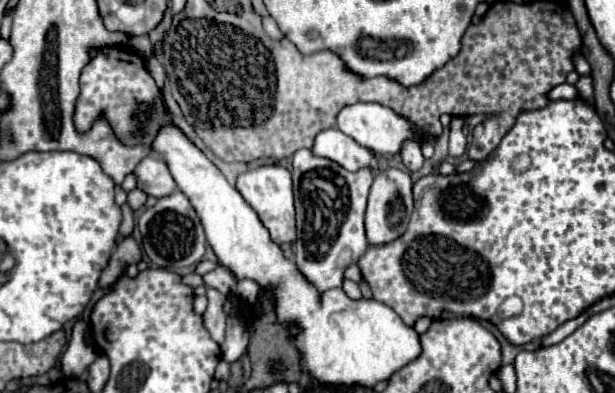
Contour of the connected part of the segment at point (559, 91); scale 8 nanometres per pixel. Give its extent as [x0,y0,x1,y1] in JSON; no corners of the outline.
[550,83,578,99]

